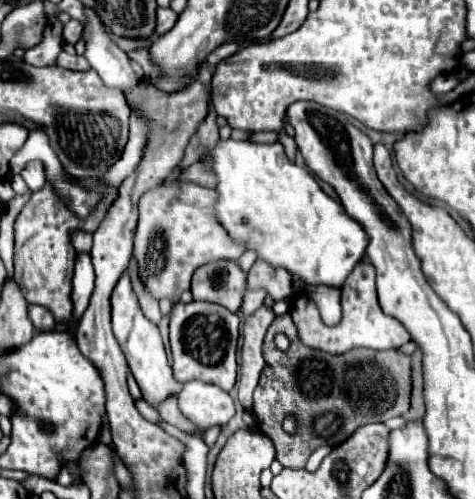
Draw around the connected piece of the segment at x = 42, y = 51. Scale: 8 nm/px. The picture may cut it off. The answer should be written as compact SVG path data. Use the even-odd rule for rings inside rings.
M54 18L48 22L46 26L46 36L42 38L42 42L34 48L34 50L28 50L24 54L24 62L30 64L30 66L56 66L56 58L58 54L62 52L62 24Z

